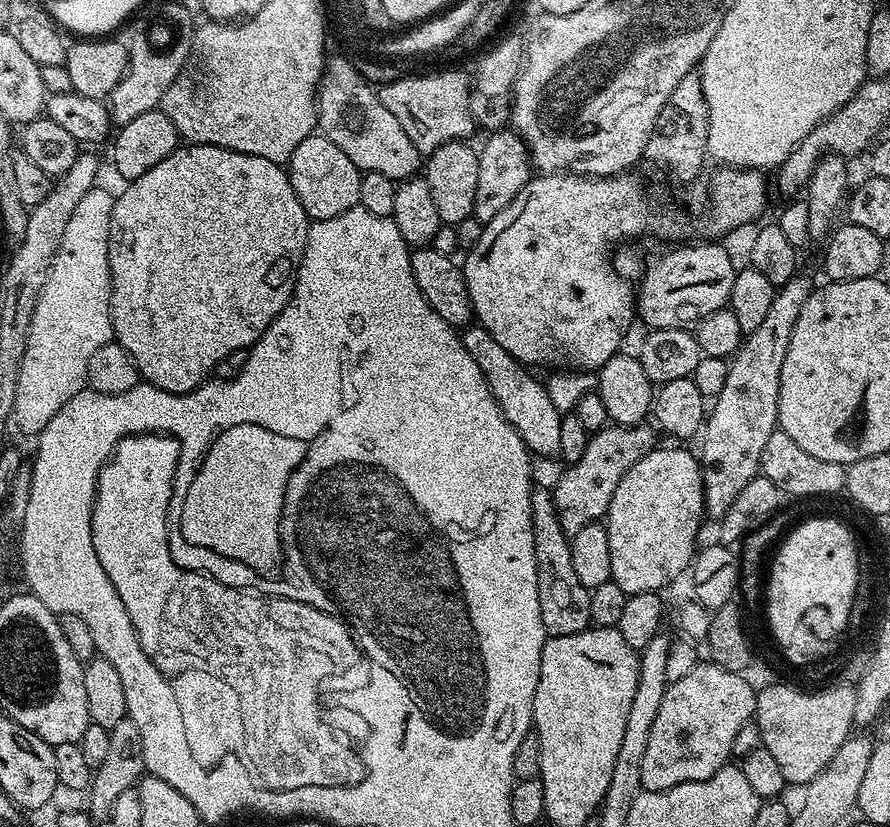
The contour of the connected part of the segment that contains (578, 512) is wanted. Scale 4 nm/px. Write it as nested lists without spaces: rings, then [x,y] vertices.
[[[647,423],[612,424],[601,432],[593,432],[588,437],[588,445],[582,458],[563,469],[565,472],[557,478],[556,488],[553,487],[551,493],[558,522],[567,534],[582,530],[582,526],[590,526],[607,517],[610,498],[614,498],[614,490],[618,490],[618,482],[622,482],[626,470],[630,470],[634,462],[638,462],[657,447],[657,433],[648,427]]]

